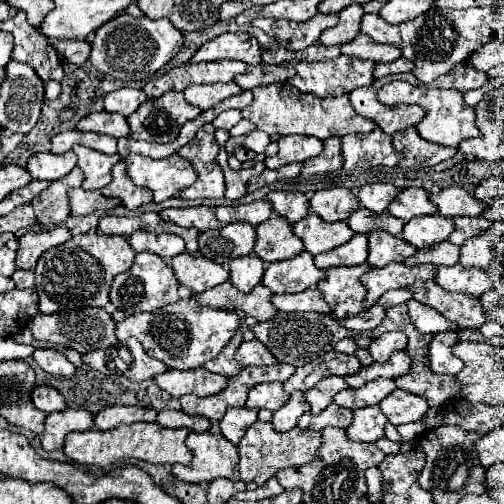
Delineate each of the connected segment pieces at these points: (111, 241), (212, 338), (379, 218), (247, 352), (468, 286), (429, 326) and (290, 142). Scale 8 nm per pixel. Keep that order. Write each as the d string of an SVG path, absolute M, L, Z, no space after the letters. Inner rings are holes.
M86 232L70 238L62 246L54 246L42 254L36 264L36 292L40 296L40 312L54 314L68 308L106 306L112 278L128 270L134 262L134 250L122 236L106 236Z
M186 298L168 304L158 312L150 312L150 314L138 312L126 316L122 322L116 324L116 336L118 340L126 340L134 336L136 340L140 340L140 344L146 348L146 352L152 358L164 362L168 368L190 370L190 368L200 368L204 366L204 362L216 358L220 350L228 344L228 340L234 336L238 326L240 326L240 318L236 316L236 312L202 308L194 302L194 298Z
M358 208L350 218L348 218L348 226L358 232L358 234L370 234L374 230L386 230L392 236L402 232L404 222L400 218L394 218L392 214L374 214L372 210L366 208Z
M256 338L250 340L250 342L242 342L236 350L236 362L242 366L242 368L248 368L248 366L260 366L260 364L276 364L278 360L270 354L270 350L258 342Z
M462 264L438 266L434 272L434 280L444 290L460 292L460 294L466 294L472 298L480 298L492 286L492 282L484 270L464 268Z
M408 300L408 312L412 316L412 322L414 322L416 330L422 332L422 334L426 334L426 332L436 334L436 332L444 332L444 330L456 330L454 322L450 322L440 312L436 312L430 306L424 306L418 300Z
M282 136L278 140L278 154L264 160L266 168L274 170L290 162L304 162L322 152L322 140L314 136Z

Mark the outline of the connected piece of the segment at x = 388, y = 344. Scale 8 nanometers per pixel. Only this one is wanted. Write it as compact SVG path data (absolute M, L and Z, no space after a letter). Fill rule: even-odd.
M386 332L372 340L368 352L374 358L374 362L386 362L394 350L404 350L406 342L408 338L404 332Z

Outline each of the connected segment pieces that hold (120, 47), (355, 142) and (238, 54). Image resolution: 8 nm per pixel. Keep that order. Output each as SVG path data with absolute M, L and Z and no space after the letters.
M118 14L114 22L106 22L102 30L96 30L96 38L92 42L90 62L96 70L110 74L124 82L150 80L166 62L170 62L182 48L184 36L180 30L172 26L170 20L150 20L146 16L134 18L128 14Z
M376 128L372 134L348 134L342 138L344 170L396 166L402 158L392 148L392 138Z
M226 32L208 40L190 62L216 62L216 60L242 60L246 64L260 64L262 50L258 42L246 32Z

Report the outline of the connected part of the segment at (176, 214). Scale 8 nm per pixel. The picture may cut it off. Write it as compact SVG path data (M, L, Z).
M210 206L166 208L166 210L160 212L160 216L162 216L162 220L166 220L166 222L174 222L174 224L184 226L184 228L198 228L200 232L222 226L222 224L216 220L214 208L210 208Z

